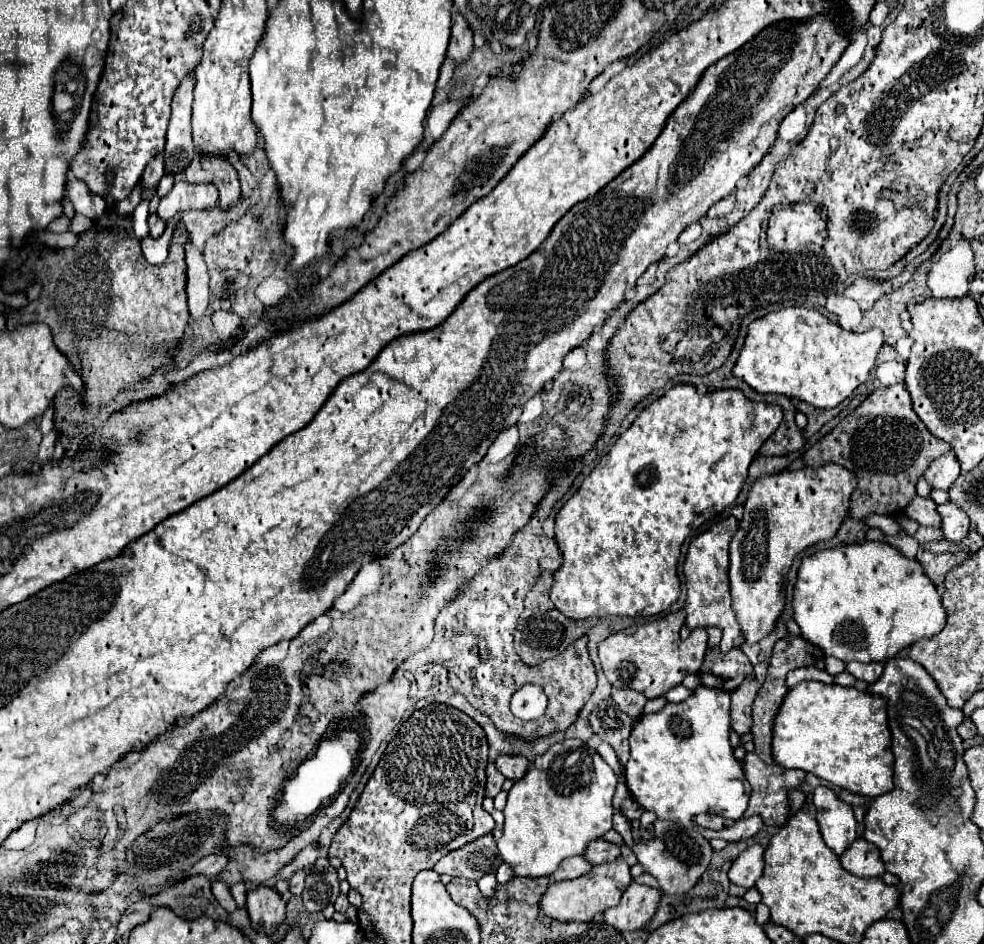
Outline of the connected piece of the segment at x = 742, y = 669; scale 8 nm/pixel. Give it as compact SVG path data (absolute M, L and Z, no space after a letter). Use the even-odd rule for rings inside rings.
M711 626L711 628L707 628L707 632L709 632L709 648L705 654L707 664L703 664L703 668L699 672L701 682L709 688L733 692L747 676L753 674L753 666L751 666L749 658L739 648L733 648L727 654L719 652L721 630ZM705 668L717 678L715 682L705 682Z

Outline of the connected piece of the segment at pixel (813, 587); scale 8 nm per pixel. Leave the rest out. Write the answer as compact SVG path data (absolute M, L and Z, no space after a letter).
M863 542L819 550L801 560L793 590L793 618L801 628L801 636L821 648L825 656L833 656L845 664L853 660L867 664L885 662L905 646L939 634L945 626L947 610L935 584L925 576L917 560L905 558L897 548L885 542Z

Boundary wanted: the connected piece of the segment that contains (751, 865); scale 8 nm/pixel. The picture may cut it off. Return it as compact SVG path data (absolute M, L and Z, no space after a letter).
M753 844L743 850L729 868L729 880L743 888L753 888L763 874L763 846Z

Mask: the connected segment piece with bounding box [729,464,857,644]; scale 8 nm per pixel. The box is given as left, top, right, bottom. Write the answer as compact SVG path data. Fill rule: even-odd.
M829 464L821 468L807 466L803 470L763 474L749 488L743 518L731 538L729 568L733 612L749 644L769 634L781 616L785 604L783 582L793 558L821 540L831 540L843 524L843 518L849 516L849 496L855 484L857 478L843 466Z

